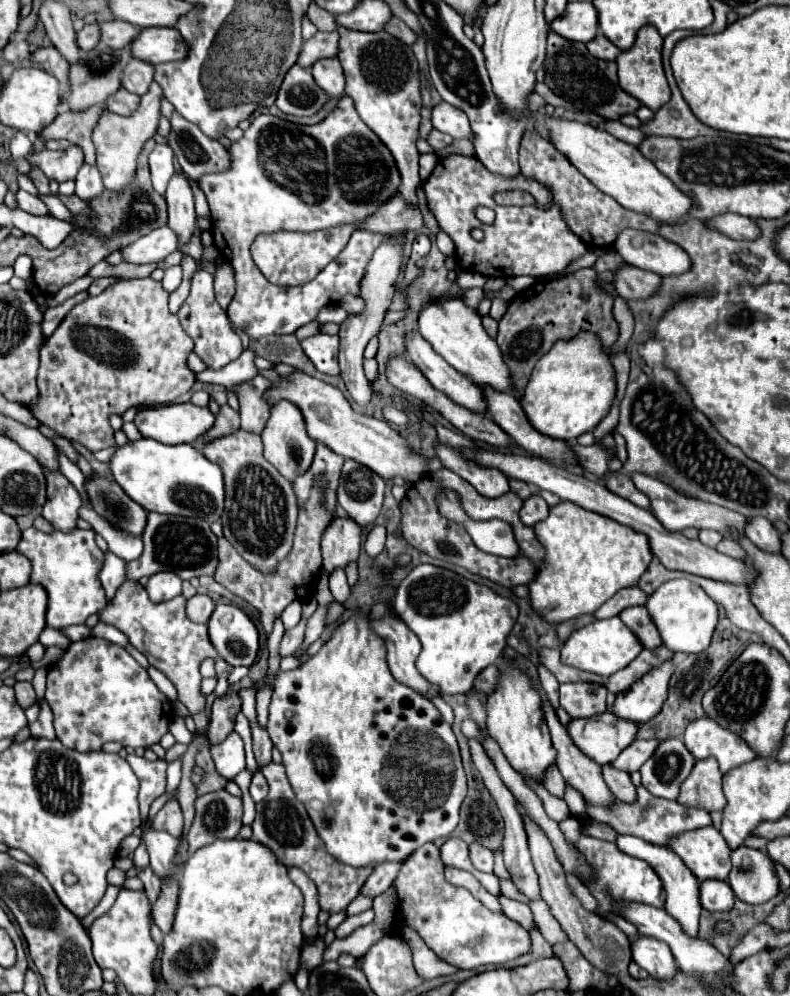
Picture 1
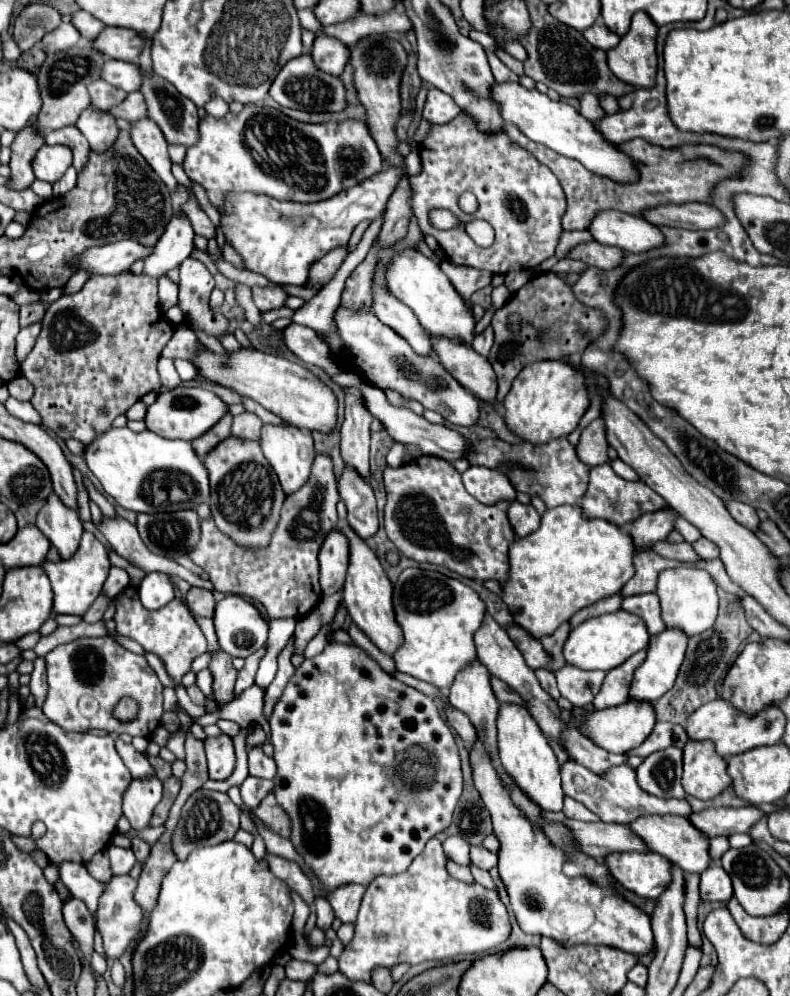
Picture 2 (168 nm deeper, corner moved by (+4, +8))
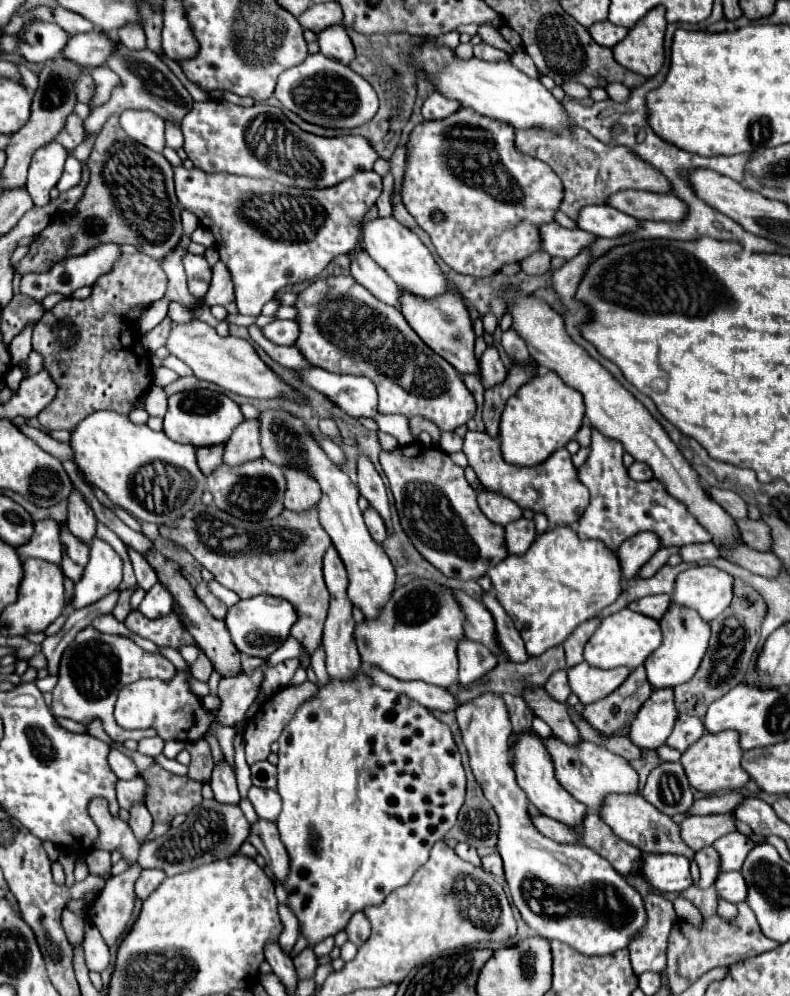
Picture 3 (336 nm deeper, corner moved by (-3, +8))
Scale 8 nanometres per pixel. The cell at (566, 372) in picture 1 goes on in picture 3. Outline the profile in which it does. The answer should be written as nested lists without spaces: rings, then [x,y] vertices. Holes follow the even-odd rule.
[[[555,372],[533,376],[517,390],[515,396],[507,400],[507,406],[503,410],[499,438],[505,460],[517,466],[541,464],[549,454],[573,440],[583,424],[583,416],[583,396],[577,390],[565,386]]]

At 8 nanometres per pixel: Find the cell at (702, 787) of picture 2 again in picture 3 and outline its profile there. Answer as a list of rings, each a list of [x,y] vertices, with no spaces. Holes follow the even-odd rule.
[[[719,732],[719,734],[703,734],[701,740],[691,744],[685,754],[681,754],[681,764],[691,786],[703,794],[719,794],[725,790],[739,790],[749,782],[749,774],[741,768],[741,748],[737,744],[737,732]]]

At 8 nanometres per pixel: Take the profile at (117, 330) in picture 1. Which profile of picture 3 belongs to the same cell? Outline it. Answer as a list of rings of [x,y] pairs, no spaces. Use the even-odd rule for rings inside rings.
[[[143,252],[123,254],[113,272],[93,284],[89,298],[61,300],[43,314],[33,328],[33,350],[41,354],[43,368],[57,384],[55,398],[37,416],[43,430],[71,432],[85,416],[99,410],[127,416],[135,402],[147,394],[151,386],[149,358],[135,330],[135,322],[129,320],[129,312],[151,306],[165,294],[165,288],[165,272],[161,272],[157,260]]]

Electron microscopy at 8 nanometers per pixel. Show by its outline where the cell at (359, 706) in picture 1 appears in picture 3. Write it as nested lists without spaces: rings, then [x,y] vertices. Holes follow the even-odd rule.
[[[355,672],[351,680],[327,680],[325,686],[317,690],[317,694],[305,704],[301,704],[293,716],[293,720],[285,726],[283,734],[279,736],[279,794],[283,798],[283,810],[277,818],[277,828],[281,834],[281,842],[285,844],[289,856],[291,856],[291,872],[285,880],[285,890],[289,894],[289,908],[295,912],[301,924],[303,936],[309,940],[311,946],[315,946],[325,936],[333,936],[339,930],[345,928],[349,916],[353,912],[363,910],[365,906],[381,904],[389,892],[393,892],[399,886],[405,886],[411,876],[417,872],[419,866],[425,864],[429,858],[429,850],[433,844],[455,826],[459,808],[465,802],[465,770],[461,766],[461,754],[457,750],[457,744],[453,740],[453,734],[445,722],[435,718],[425,706],[419,702],[407,698],[405,694],[397,694],[391,690],[383,690],[375,686],[367,674]]]

